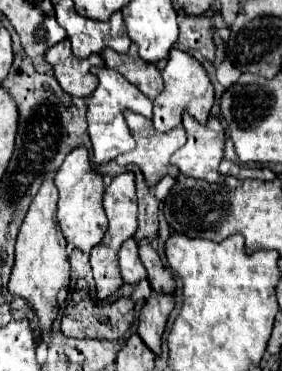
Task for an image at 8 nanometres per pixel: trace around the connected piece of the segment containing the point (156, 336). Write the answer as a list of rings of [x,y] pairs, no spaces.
[[[151,290],[151,296],[147,298],[147,302],[143,304],[139,312],[137,334],[155,354],[161,352],[161,336],[163,336],[163,330],[165,330],[165,324],[173,306],[175,306],[173,294]]]

